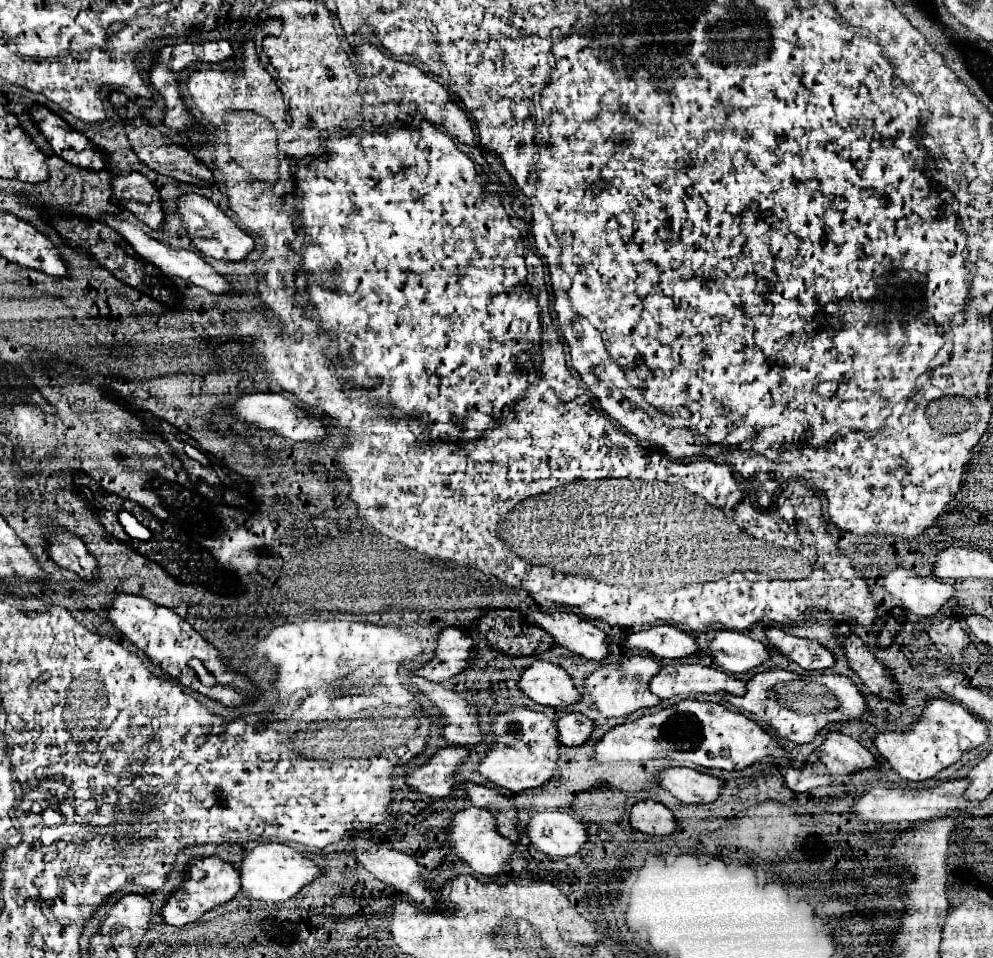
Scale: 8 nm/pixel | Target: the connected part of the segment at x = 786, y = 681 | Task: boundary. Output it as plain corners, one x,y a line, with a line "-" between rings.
770,668
766,672
754,674
746,682
744,696
722,694
722,698
734,708
762,720
776,732
776,736
792,740
796,744
812,742
814,734
830,722
846,722
852,718
862,718
862,714
866,712
862,692
852,684
848,676
796,674
784,668

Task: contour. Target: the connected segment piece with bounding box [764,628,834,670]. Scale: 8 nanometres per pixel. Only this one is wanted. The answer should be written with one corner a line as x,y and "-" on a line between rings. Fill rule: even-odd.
764,628
764,634
770,646
774,646
782,656
796,662
804,670
822,670
834,664
832,654
816,640
796,638
778,628

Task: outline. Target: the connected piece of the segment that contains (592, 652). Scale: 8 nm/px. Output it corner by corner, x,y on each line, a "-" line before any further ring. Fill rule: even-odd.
530,612
524,622
548,632
556,646
588,660
602,660
610,654
608,634
572,612

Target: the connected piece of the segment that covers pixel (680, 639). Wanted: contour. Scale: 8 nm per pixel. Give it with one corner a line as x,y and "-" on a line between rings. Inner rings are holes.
654,626
640,632
628,632
622,638
624,648
648,650
656,658
682,658
698,652
692,636
676,626

